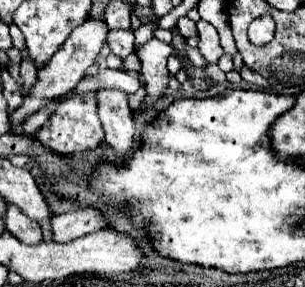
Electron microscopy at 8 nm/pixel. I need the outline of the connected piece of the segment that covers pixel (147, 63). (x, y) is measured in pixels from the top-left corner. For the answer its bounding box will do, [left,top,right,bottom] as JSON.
[134,39,172,105]

